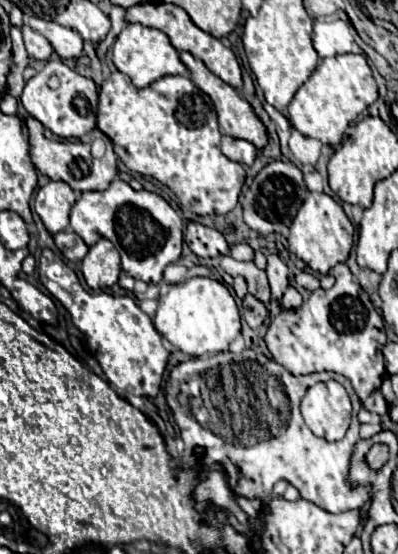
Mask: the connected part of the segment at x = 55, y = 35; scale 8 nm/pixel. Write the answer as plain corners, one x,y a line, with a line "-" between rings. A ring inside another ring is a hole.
35,16
29,18
27,26
37,30
39,34
47,36
47,40
51,42
57,56
61,56
61,58
79,58
81,56
83,40
75,30
63,28
55,22
47,22
47,20
41,20
41,18
35,18

